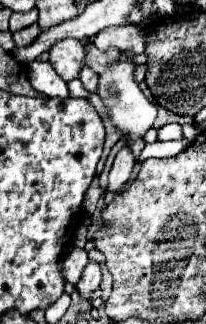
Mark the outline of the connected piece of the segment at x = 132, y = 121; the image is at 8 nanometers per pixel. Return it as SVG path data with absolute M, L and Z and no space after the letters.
M121 53L119 59L101 75L97 89L97 95L103 99L105 107L109 109L113 123L121 129L121 137L127 139L127 145L131 145L133 141L141 141L141 137L145 135L147 129L153 127L153 121L157 117L157 107L145 99L145 95L141 93L139 85L133 79L133 71L135 71L133 55Z

